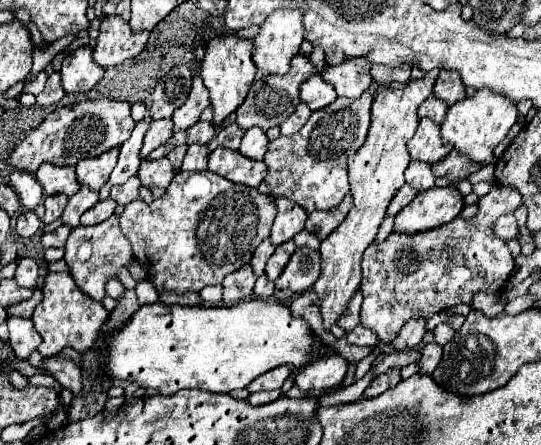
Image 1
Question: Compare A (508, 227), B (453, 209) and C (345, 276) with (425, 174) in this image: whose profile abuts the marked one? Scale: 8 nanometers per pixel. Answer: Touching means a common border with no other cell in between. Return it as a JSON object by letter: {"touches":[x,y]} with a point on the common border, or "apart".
{"A":"apart","B":{"touches":[426,189]},"C":{"touches":[405,170]}}

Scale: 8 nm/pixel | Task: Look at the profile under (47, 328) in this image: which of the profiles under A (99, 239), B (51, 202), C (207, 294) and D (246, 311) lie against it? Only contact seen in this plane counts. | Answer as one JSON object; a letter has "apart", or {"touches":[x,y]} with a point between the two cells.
{"A":{"touches":[81,290]},"B":"apart","C":"apart","D":{"touches":[98,336]}}

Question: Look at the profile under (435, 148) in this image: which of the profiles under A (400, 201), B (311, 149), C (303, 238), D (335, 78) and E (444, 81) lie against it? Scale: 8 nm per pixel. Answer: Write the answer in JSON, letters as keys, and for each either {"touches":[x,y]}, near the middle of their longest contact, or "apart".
{"A":"apart","B":"apart","C":"apart","D":"apart","E":"apart"}

